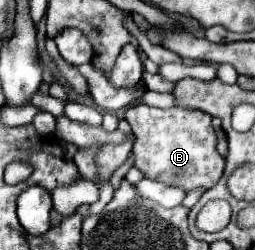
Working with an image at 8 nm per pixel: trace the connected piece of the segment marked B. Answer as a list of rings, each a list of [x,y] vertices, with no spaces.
[[[148,104],[130,106],[126,120],[136,136],[134,156],[136,168],[150,180],[180,186],[186,192],[194,188],[212,188],[224,174],[224,158],[216,152],[216,132],[212,128],[212,116],[192,108],[152,108]]]

